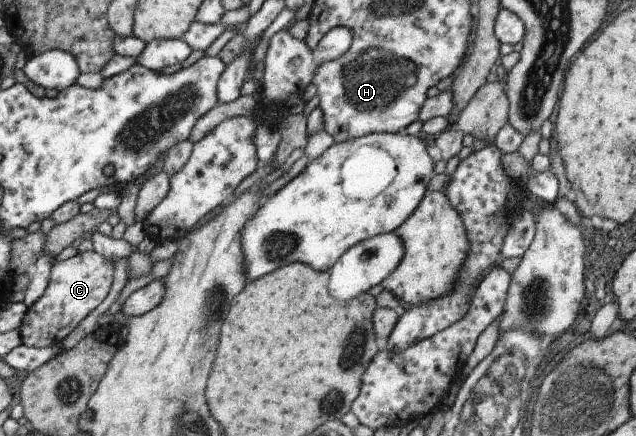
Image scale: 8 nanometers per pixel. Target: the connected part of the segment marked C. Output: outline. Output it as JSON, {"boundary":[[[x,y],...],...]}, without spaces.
{"boundary":[[[95,251],[79,253],[65,261],[53,262],[47,287],[23,315],[19,338],[26,349],[48,348],[61,341],[81,320],[93,311],[108,294],[114,267]]]}

